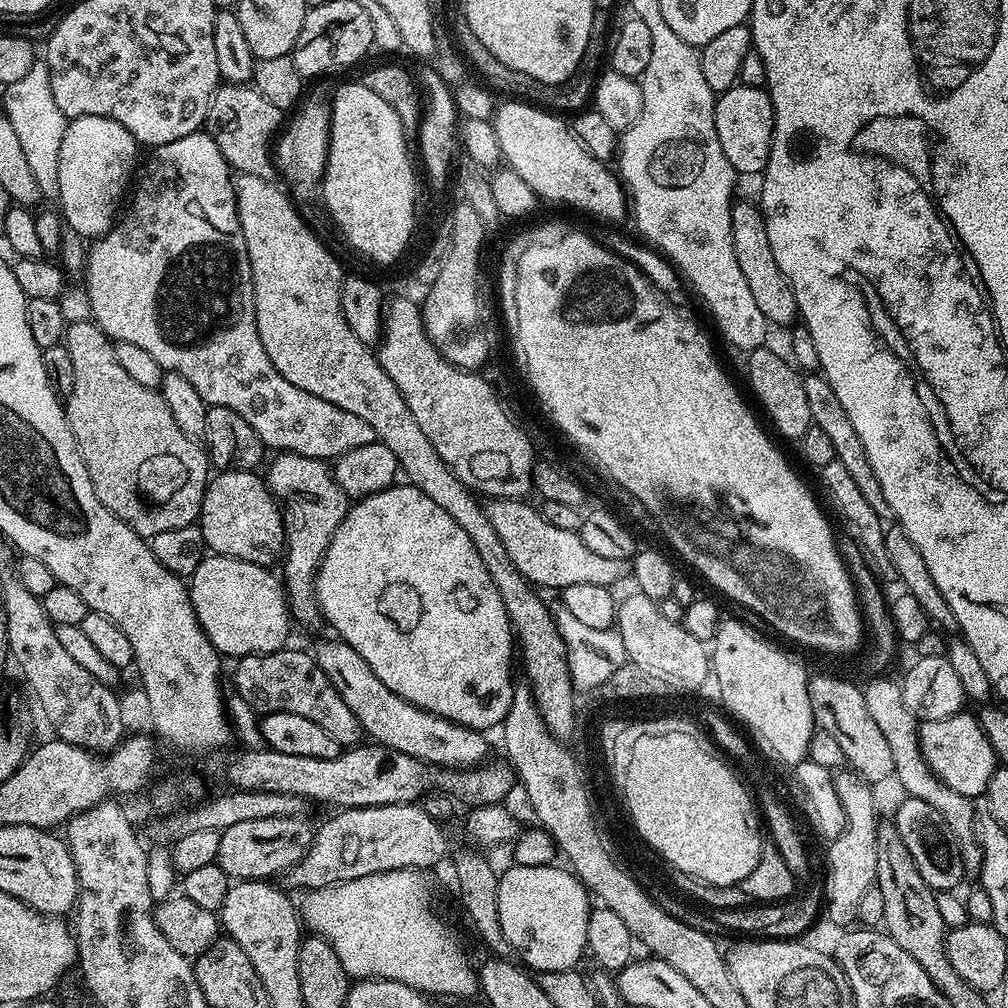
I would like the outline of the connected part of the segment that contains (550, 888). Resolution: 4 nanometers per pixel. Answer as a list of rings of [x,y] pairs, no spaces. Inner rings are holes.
[[[555,863],[547,864],[546,866],[518,866],[517,864],[512,864],[508,866],[508,869],[501,871],[497,879],[497,890],[496,890],[496,900],[497,900],[497,914],[498,922],[501,923],[502,934],[505,935],[506,942],[512,947],[513,953],[518,957],[520,955],[519,963],[523,965],[525,969],[533,970],[536,974],[541,974],[543,972],[554,972],[554,971],[566,971],[568,969],[575,969],[577,967],[580,955],[583,957],[586,952],[586,922],[588,921],[588,914],[590,911],[590,893],[575,876],[572,875],[571,871],[567,867],[561,866],[561,868],[556,868]]]

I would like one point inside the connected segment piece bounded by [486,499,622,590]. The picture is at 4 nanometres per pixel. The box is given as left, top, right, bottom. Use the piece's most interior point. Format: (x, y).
(554, 558)

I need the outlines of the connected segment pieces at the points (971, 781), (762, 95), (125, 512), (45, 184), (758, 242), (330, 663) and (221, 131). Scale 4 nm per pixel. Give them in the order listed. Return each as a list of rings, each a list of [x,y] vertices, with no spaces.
[[[961,710],[950,718],[923,721],[918,728],[918,743],[928,769],[950,790],[969,798],[983,797],[987,793],[998,761],[979,719],[973,713],[971,716],[968,710]]]
[[[742,83],[730,90],[719,93],[714,110],[714,126],[718,134],[718,142],[722,146],[722,154],[726,154],[726,162],[741,177],[763,173],[768,155],[772,149],[774,134],[774,106],[764,88],[746,86]]]
[[[92,320],[67,325],[62,343],[74,366],[74,390],[66,397],[68,425],[82,454],[82,462],[86,462],[90,482],[94,482],[94,494],[98,494],[102,506],[145,538],[197,523],[210,479],[207,451],[193,437],[178,430],[170,406],[166,406],[157,389],[138,386],[138,382],[122,370],[116,357],[116,344]]]
[[[37,62],[30,66],[30,71],[18,82],[7,85],[3,89],[4,108],[2,114],[10,120],[18,134],[23,154],[34,174],[38,190],[44,198],[59,197],[58,190],[58,150],[62,150],[62,134],[66,134],[69,117],[58,110],[58,102],[54,102],[54,90],[50,90],[50,74],[48,68]]]
[[[737,199],[732,206],[730,218],[730,234],[734,242],[734,258],[742,270],[742,278],[746,278],[746,286],[750,286],[750,298],[754,298],[758,310],[768,320],[769,325],[791,325],[797,319],[796,299],[792,288],[786,282],[782,270],[778,270],[778,262],[774,262],[774,250],[770,250],[770,238],[766,238],[764,217],[755,203]]]
[[[331,639],[322,641],[314,651],[316,665],[338,692],[338,698],[350,706],[350,714],[354,714],[369,741],[410,754],[410,758],[418,758],[422,763],[434,764],[438,768],[463,768],[487,757],[484,755],[488,752],[488,744],[484,741],[483,731],[443,720],[433,712],[408,704],[376,677],[358,650],[351,648],[345,640]]]
[[[224,82],[210,98],[204,128],[208,136],[218,142],[218,150],[222,158],[226,158],[229,168],[239,174],[254,174],[271,180],[278,172],[274,163],[274,137],[282,128],[280,116],[282,109],[269,102],[251,83]]]

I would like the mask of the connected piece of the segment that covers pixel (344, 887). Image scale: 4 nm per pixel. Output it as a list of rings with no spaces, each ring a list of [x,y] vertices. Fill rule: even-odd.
[[[415,868],[391,869],[388,872],[367,874],[362,878],[354,878],[353,881],[342,881],[338,884],[328,885],[322,889],[309,891],[304,897],[304,908],[302,904],[302,924],[309,933],[321,936],[334,948],[334,954],[338,954],[338,962],[348,971],[352,978],[375,978],[378,980],[393,980],[402,982],[414,990],[427,994],[432,998],[440,996],[472,996],[478,992],[478,972],[475,967],[468,965],[468,956],[464,948],[452,937],[452,932],[446,925],[440,924],[440,920],[428,909],[428,880],[423,871]]]

